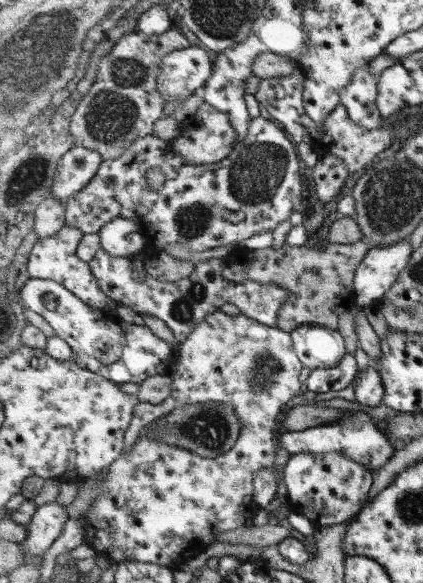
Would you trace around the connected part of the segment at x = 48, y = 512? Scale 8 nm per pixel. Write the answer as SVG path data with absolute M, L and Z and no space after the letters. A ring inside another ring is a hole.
M57 502L38 507L29 525L31 527L29 536L24 543L20 543L26 560L44 555L52 547L52 543L60 537L64 525L70 518L67 506L62 507Z

